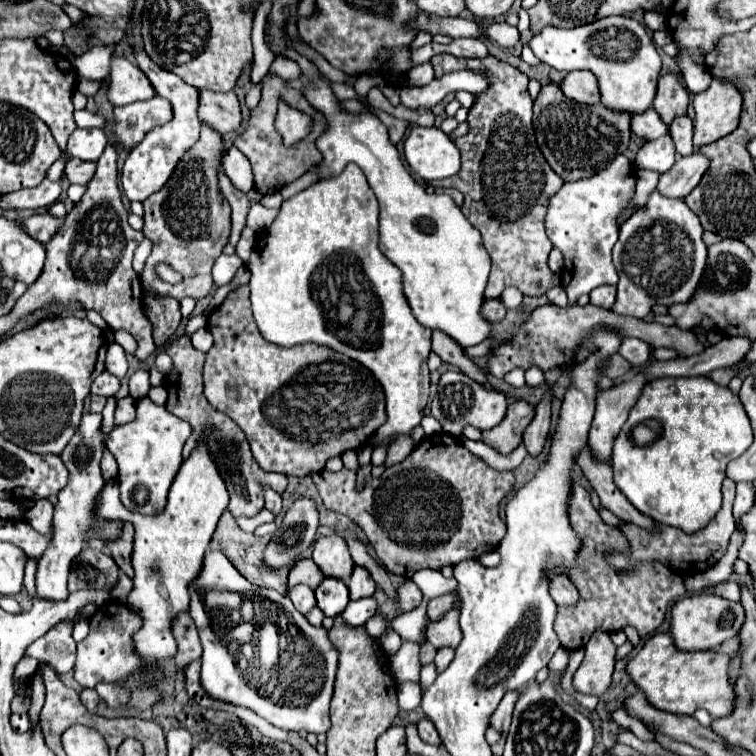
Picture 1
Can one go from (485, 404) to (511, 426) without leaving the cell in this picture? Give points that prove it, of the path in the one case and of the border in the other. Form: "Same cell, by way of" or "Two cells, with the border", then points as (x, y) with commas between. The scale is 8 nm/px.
Two cells, with the border (462, 437), (462, 431), (468, 425), (476, 429), (488, 430), (501, 423), (506, 416), (510, 401)

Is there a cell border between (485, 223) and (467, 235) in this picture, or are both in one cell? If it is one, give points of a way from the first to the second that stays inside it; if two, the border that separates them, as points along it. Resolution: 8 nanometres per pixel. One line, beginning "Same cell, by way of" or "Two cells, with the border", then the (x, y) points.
Two cells, with the border (461, 208), (466, 219), (480, 231), (484, 247), (491, 259), (491, 273), (486, 290), (484, 291), (483, 302)

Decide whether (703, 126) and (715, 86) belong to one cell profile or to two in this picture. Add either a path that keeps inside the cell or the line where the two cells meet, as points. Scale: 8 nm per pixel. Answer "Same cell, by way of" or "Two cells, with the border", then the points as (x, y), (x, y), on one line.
Same cell, by way of (707, 126)

